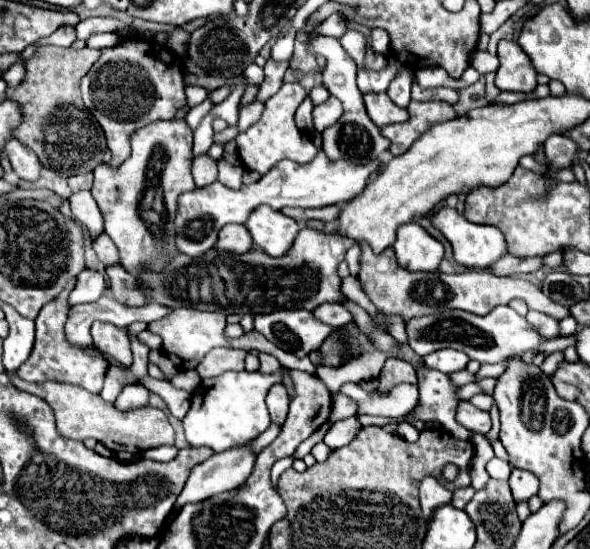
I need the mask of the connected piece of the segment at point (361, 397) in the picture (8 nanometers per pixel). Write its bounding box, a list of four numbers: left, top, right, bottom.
[339,383,419,417]

